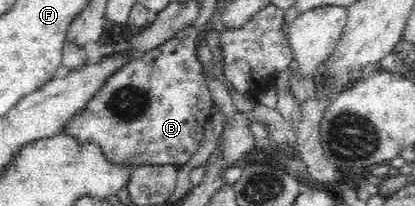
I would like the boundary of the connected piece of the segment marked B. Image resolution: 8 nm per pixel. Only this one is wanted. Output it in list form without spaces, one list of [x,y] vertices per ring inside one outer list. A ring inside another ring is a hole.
[[[190,25],[176,32],[174,36],[164,41],[164,43],[157,45],[154,49],[144,52],[139,57],[134,57],[132,60],[126,62],[116,73],[109,75],[105,79],[105,82],[98,88],[98,91],[90,98],[86,107],[80,109],[80,111],[68,121],[68,124],[64,126],[62,133],[72,136],[78,144],[94,143],[100,146],[100,150],[104,152],[104,158],[108,160],[108,163],[134,166],[134,168],[148,164],[182,167],[200,147],[200,142],[205,135],[204,131],[206,131],[204,127],[207,126],[207,121],[214,105],[210,90],[207,88],[207,76],[203,75],[203,65],[201,65],[197,58],[197,41],[199,40],[199,35],[199,30],[194,29],[194,26]]]

